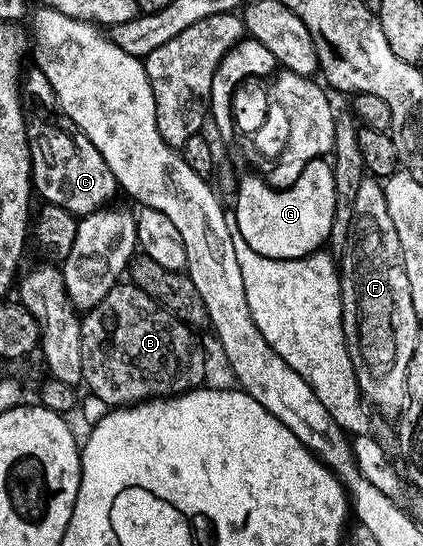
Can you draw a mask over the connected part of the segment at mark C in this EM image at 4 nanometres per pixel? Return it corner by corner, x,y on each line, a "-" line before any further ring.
35,68
28,69
23,71
20,83
20,107
28,128
33,191
39,197
41,194
47,205
66,208
66,212
77,216
107,207
113,201
111,198
118,194
110,164
102,160
102,152
90,144
87,136
61,114
54,88
50,88
44,73

